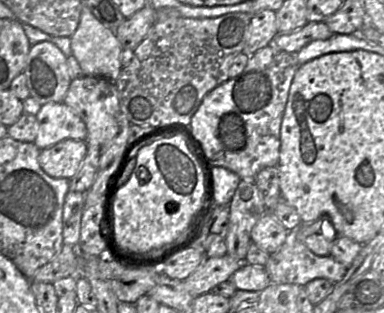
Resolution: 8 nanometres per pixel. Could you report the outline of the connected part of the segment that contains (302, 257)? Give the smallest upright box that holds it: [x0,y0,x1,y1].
[264,229,347,285]

